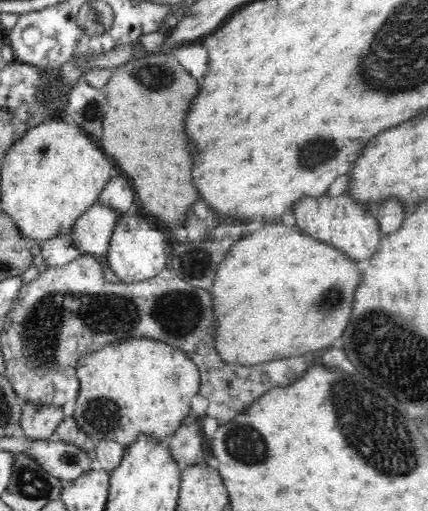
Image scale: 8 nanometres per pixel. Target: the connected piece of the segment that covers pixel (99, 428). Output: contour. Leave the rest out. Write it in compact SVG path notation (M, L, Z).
M150 337L117 340L83 354L76 365L81 391L75 418L96 442L114 439L131 445L140 434L169 439L190 411L190 401L200 388L199 366L179 346Z

